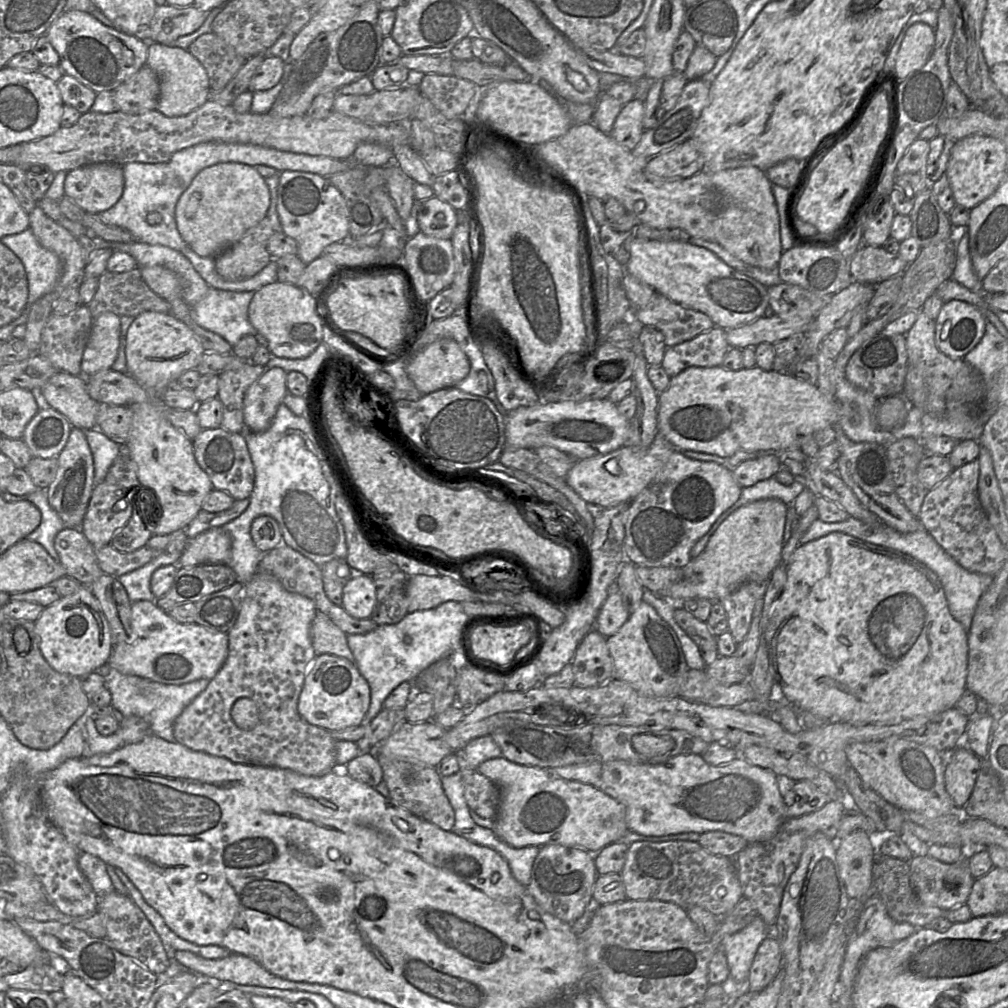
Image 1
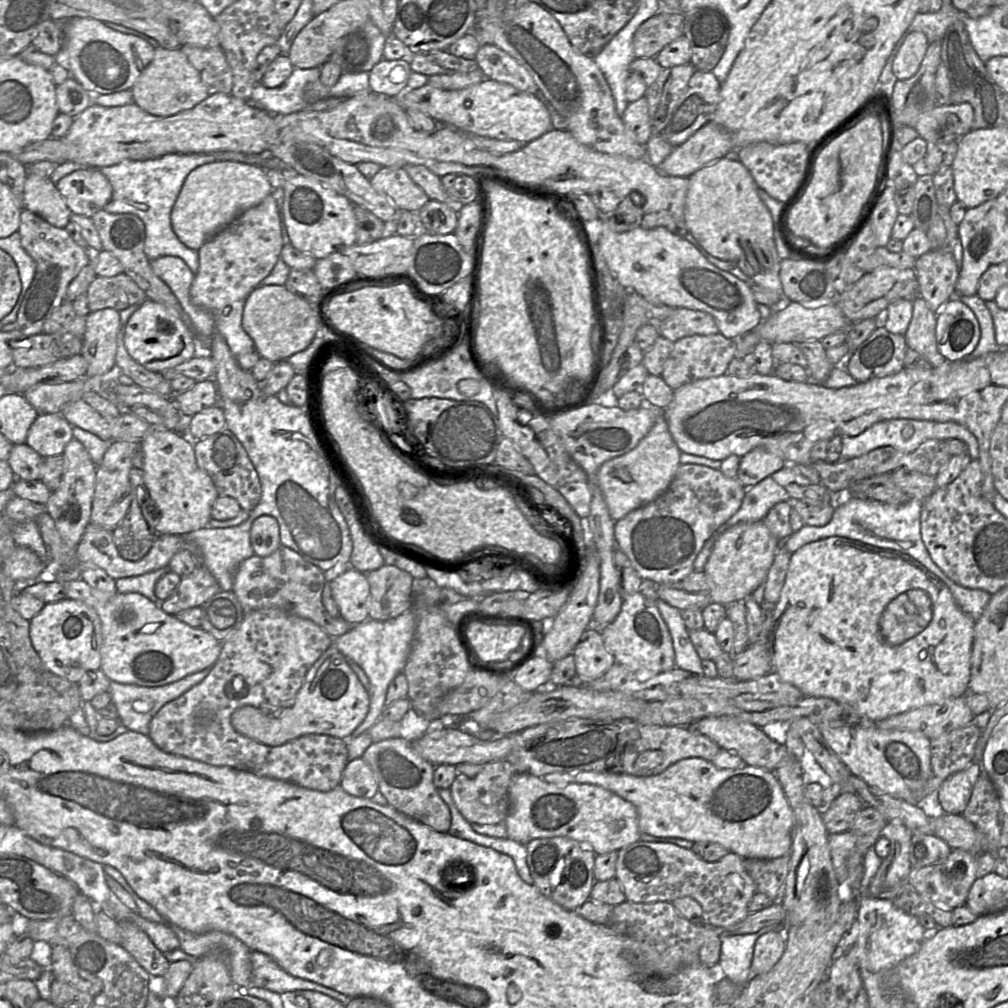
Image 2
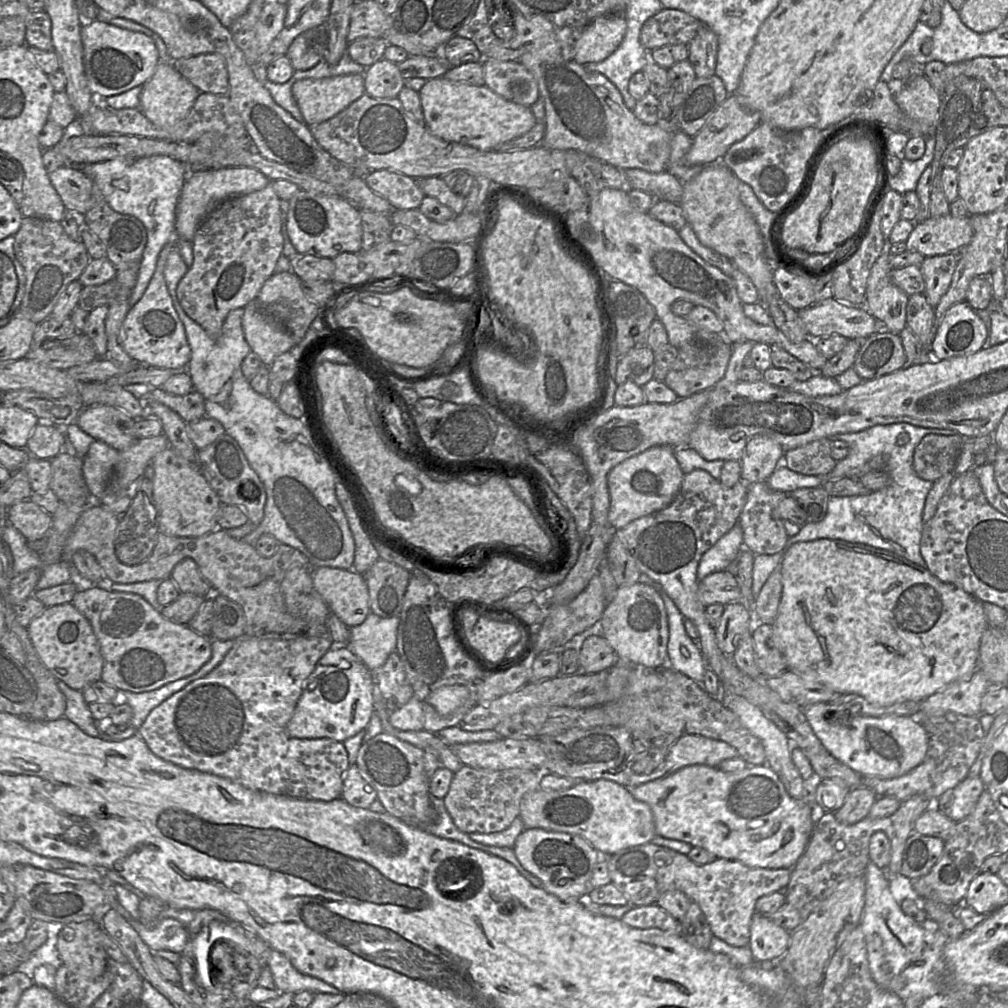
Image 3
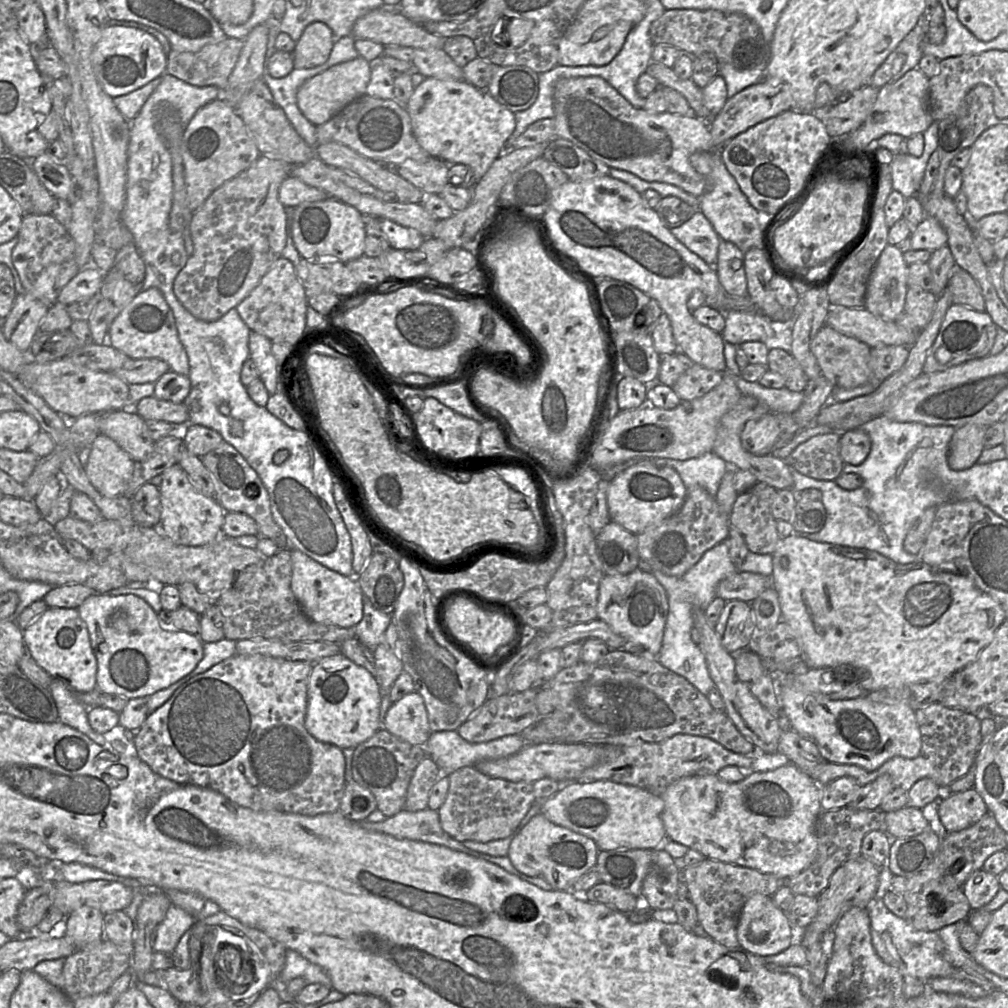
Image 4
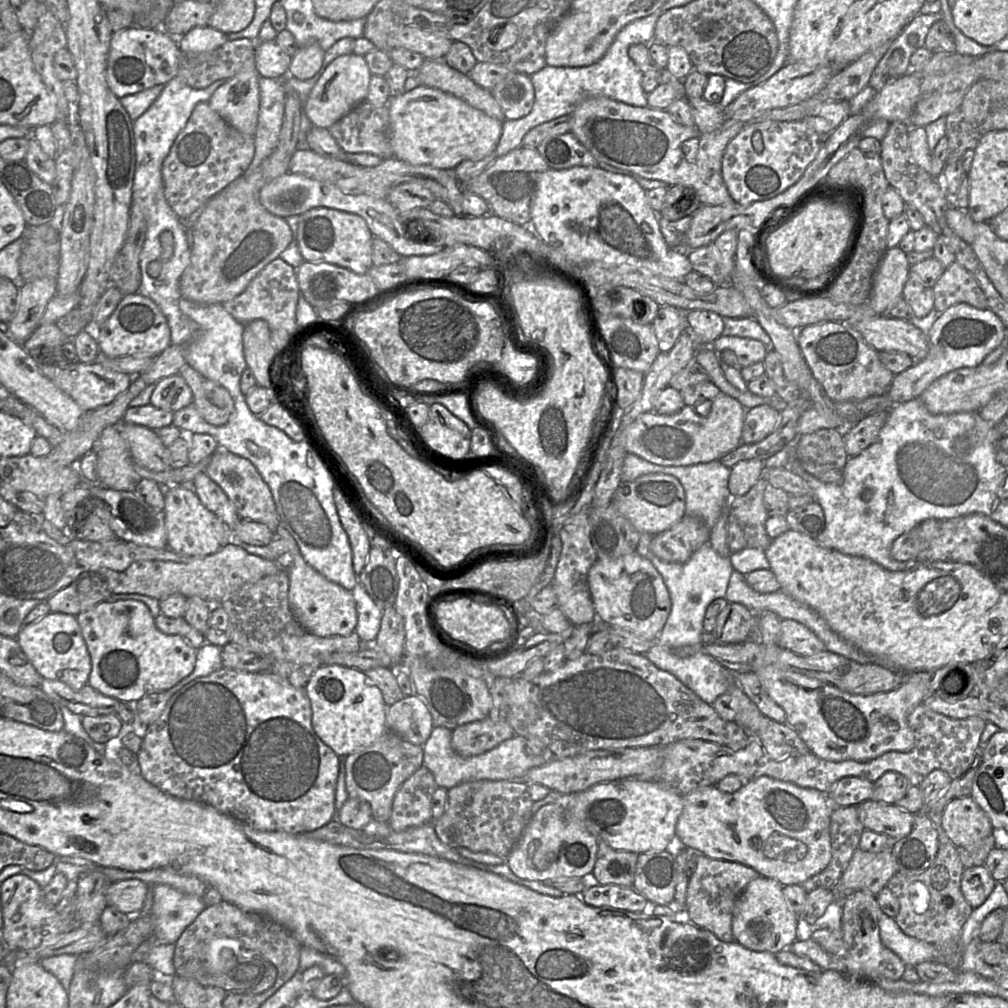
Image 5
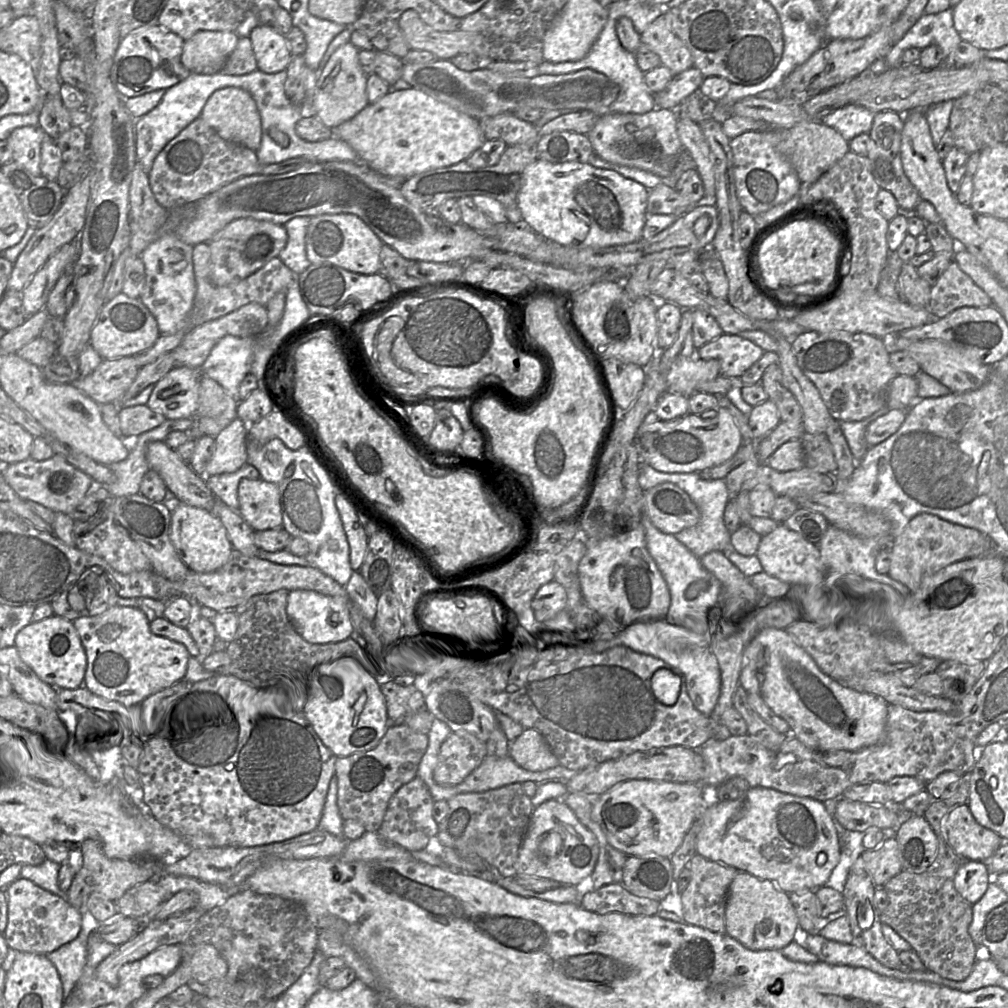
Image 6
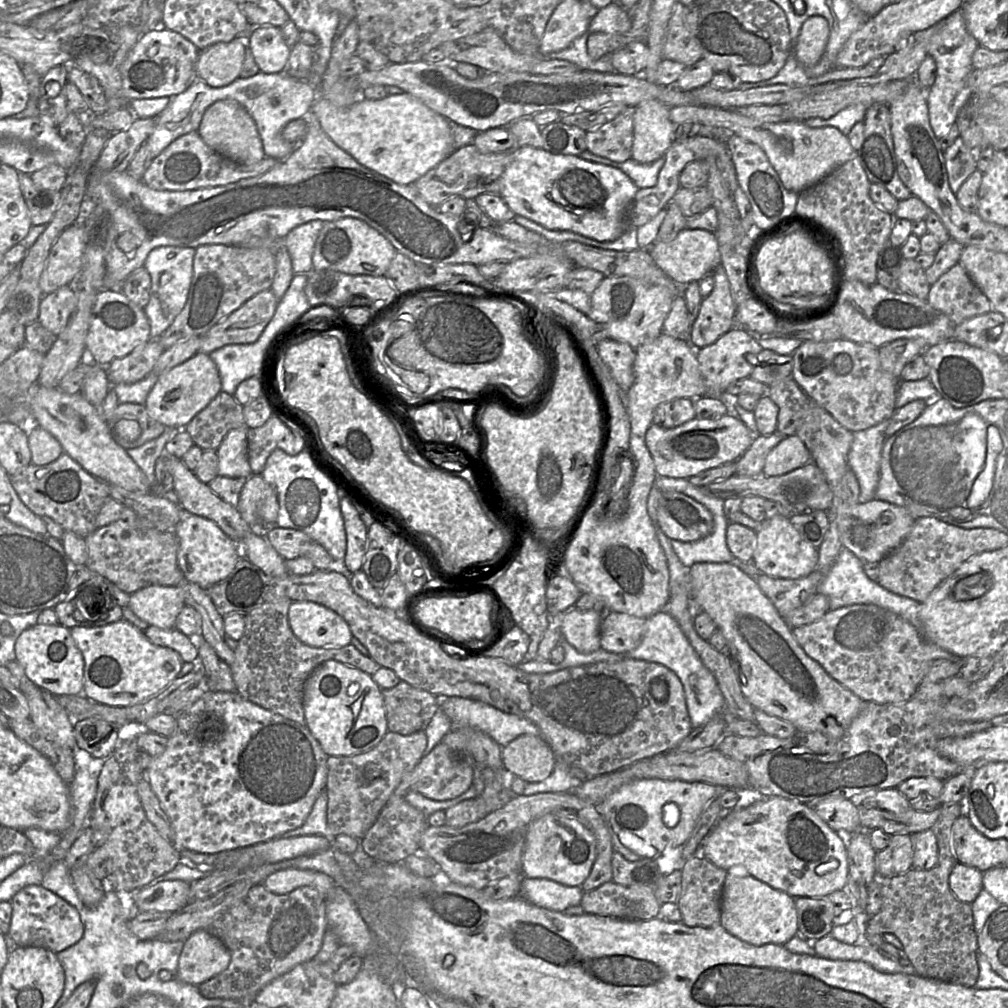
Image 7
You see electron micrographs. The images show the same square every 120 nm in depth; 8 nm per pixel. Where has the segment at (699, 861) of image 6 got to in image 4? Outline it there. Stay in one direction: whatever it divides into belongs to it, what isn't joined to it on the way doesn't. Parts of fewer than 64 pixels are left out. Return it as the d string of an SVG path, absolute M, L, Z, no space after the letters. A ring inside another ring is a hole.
M709 858L696 865L682 868L681 877L696 907L698 925L702 926L712 939L731 949L741 948L736 928L740 912L747 899L756 893L772 896L785 882L772 874L764 874L755 869Z

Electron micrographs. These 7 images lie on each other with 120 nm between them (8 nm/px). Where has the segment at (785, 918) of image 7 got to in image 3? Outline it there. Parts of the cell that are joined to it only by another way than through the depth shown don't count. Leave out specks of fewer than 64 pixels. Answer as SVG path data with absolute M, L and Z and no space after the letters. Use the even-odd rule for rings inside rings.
M755 913L750 923L748 947L753 959L780 959L790 942L790 931L774 923L766 914Z

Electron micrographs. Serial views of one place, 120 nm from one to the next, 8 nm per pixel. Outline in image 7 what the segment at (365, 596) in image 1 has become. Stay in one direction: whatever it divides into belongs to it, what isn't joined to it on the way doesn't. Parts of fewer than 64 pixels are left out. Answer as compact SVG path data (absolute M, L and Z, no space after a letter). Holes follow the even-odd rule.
M252 474L241 490L237 509L251 531L260 531L265 536L267 530L275 526L278 517L276 489L261 475ZM295 601L288 611L289 626L305 645L315 648L342 648L351 644L352 633L347 622L336 612L314 602Z

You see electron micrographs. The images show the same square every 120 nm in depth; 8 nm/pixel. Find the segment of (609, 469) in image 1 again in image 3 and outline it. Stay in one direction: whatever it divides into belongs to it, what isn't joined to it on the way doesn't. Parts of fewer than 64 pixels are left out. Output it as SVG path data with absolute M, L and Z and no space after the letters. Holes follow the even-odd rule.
M654 446L615 466L608 474L610 509L608 519L616 529L666 508L680 491L684 473L672 446Z

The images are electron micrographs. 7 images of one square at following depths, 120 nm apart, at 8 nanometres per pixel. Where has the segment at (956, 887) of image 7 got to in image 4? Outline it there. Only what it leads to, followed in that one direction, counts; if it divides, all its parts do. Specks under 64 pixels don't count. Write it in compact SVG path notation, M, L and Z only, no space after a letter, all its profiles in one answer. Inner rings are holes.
M982 869L972 873L962 886L972 911L988 904L1000 888L998 876Z

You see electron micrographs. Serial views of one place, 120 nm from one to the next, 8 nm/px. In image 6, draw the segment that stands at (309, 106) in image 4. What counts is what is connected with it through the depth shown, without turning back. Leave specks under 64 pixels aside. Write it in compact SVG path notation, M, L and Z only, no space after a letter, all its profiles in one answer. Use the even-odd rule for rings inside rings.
M351 42L340 46L330 57L317 79L313 115L332 130L352 119L369 104L366 88L368 76L359 64L359 51Z

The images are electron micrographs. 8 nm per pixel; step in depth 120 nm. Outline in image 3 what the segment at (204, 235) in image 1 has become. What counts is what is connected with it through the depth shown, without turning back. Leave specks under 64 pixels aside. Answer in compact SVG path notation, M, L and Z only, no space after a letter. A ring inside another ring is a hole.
M252 167L195 169L183 185L176 207L175 229L180 239L192 242L195 232L206 216L221 202L234 196L249 194L267 186L270 180Z

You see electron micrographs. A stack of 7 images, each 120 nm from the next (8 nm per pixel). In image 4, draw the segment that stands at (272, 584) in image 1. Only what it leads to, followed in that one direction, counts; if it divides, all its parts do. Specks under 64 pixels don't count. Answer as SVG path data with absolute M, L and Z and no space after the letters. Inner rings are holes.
M236 653L231 658L213 666L206 672L191 678L180 686L167 702L149 714L144 724L136 732L134 739L137 756L154 773L163 778L178 784L190 784L214 790L234 804L253 811L276 811L304 816L317 816L337 811L345 789L345 758L342 749L315 739L305 727L308 682L312 667L312 663L304 661L290 661L259 654L240 655Z

